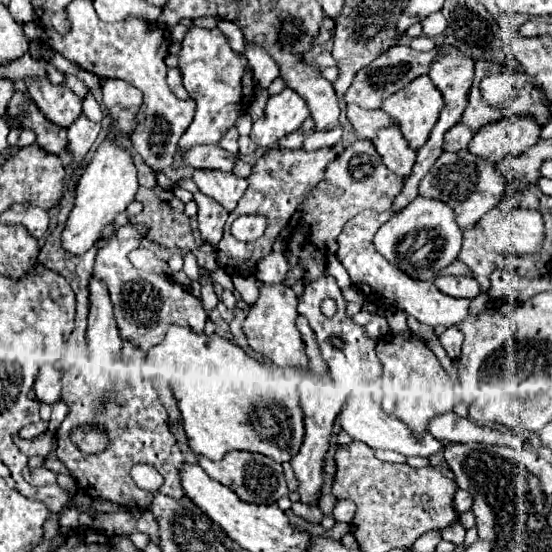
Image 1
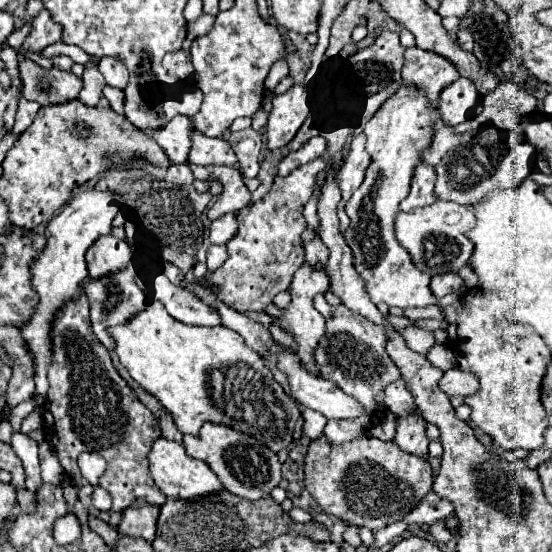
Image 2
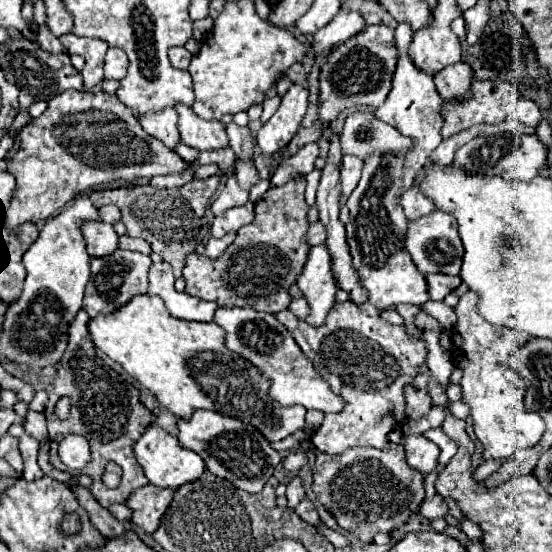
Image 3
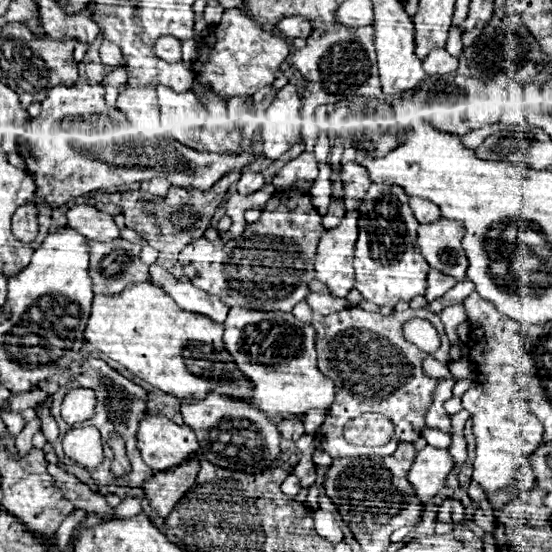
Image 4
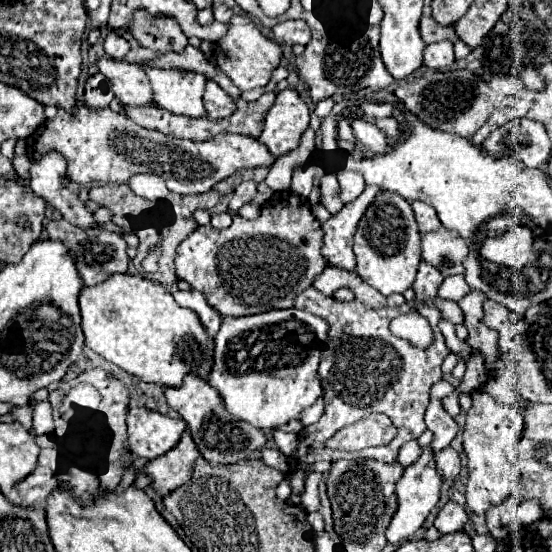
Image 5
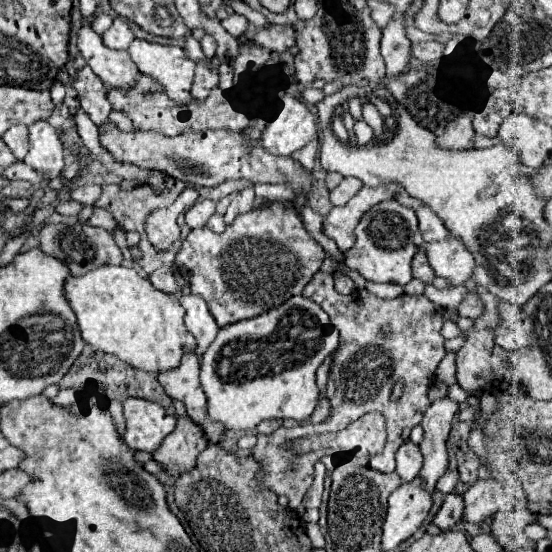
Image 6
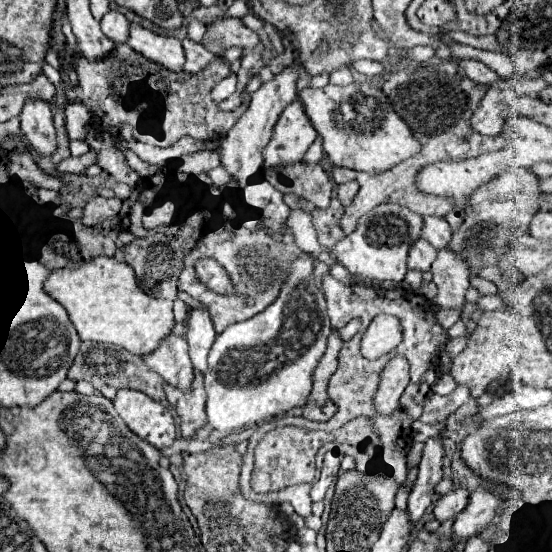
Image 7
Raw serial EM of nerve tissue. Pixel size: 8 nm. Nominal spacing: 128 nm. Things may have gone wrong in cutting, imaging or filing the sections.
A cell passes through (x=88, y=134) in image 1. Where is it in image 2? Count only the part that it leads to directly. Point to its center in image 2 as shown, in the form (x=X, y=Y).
(x=92, y=92)

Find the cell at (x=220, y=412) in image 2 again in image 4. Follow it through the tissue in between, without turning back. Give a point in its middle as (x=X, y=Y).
(x=180, y=353)

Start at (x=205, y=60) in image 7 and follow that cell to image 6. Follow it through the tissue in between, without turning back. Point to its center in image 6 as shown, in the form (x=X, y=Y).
(x=207, y=79)

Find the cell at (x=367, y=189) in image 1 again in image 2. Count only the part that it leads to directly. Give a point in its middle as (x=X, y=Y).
(x=353, y=174)

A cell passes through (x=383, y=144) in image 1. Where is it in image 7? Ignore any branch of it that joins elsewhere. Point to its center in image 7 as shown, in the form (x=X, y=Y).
(x=437, y=230)

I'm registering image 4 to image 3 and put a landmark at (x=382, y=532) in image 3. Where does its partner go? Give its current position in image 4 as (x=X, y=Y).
(x=388, y=532)

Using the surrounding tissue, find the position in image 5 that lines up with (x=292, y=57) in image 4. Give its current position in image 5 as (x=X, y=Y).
(x=298, y=57)

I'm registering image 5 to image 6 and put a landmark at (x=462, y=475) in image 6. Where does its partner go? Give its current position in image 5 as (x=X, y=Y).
(x=462, y=475)

